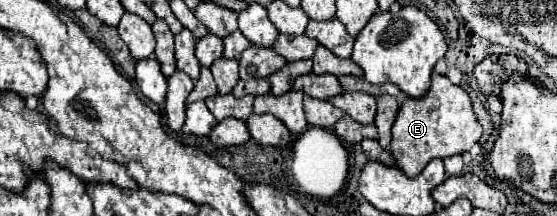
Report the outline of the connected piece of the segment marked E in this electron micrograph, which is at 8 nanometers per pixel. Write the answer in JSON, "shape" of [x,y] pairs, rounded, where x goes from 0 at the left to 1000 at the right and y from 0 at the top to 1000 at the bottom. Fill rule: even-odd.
{"shape":[[[776,343],[776,398],[761,454],[729,454],[718,491],[715,546],[704,583],[704,667],[700,704],[711,741],[711,769],[729,815],[747,815],[776,731],[804,731],[815,713],[840,704],[865,630],[865,583],[858,574],[844,444],[815,398],[801,352]]]}

